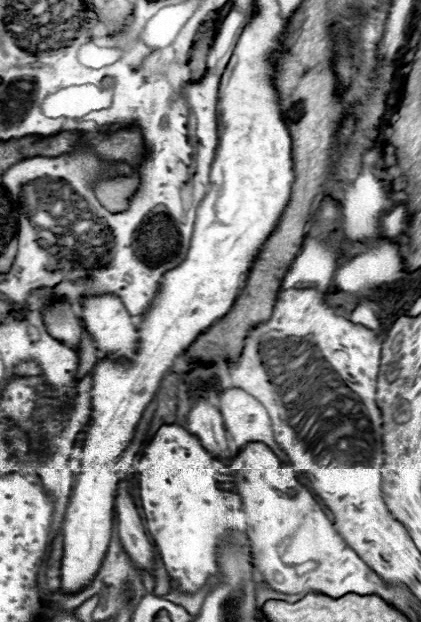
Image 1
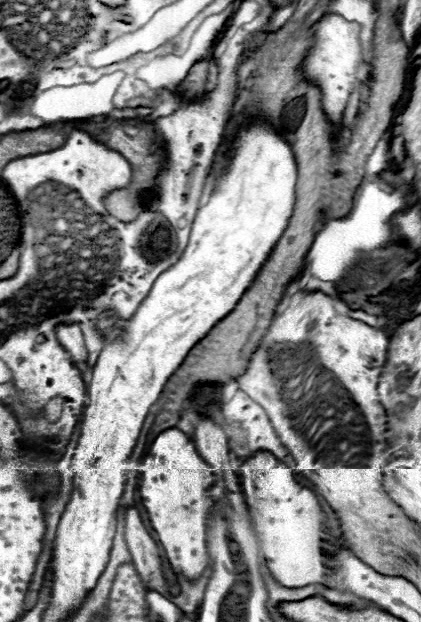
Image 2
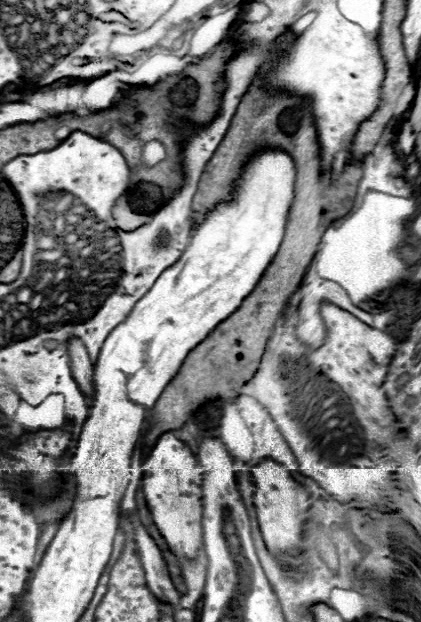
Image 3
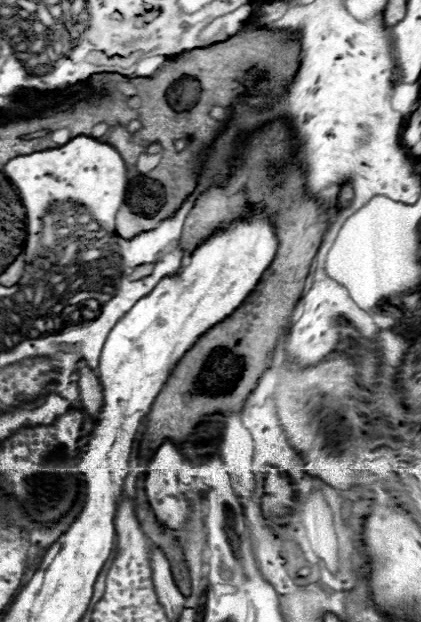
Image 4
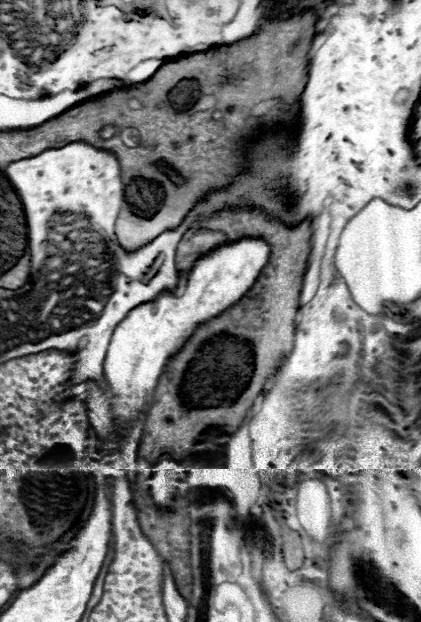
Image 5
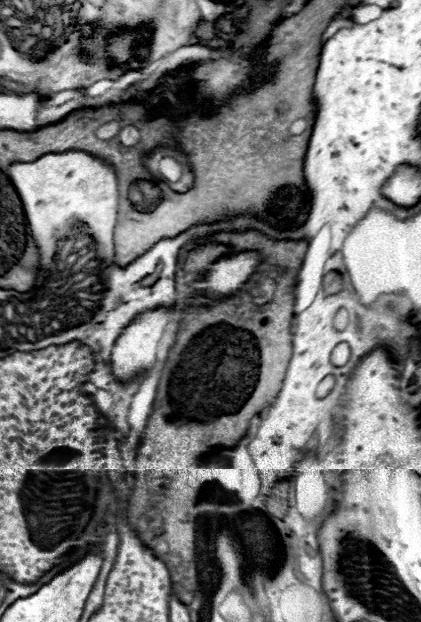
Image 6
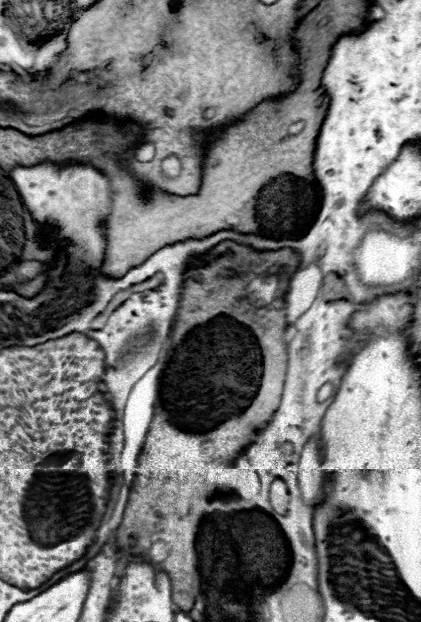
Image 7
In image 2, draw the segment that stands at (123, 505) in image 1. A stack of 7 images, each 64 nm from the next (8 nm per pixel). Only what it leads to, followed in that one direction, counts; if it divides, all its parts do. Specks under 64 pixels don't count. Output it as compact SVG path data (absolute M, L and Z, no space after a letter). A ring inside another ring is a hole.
M128 508L124 512L124 538L128 542L128 552L134 560L134 566L144 582L146 588L156 590L164 596L168 596L166 582L162 576L162 564L160 564L160 552L152 536L146 532L146 526L142 524L142 518L136 508Z

